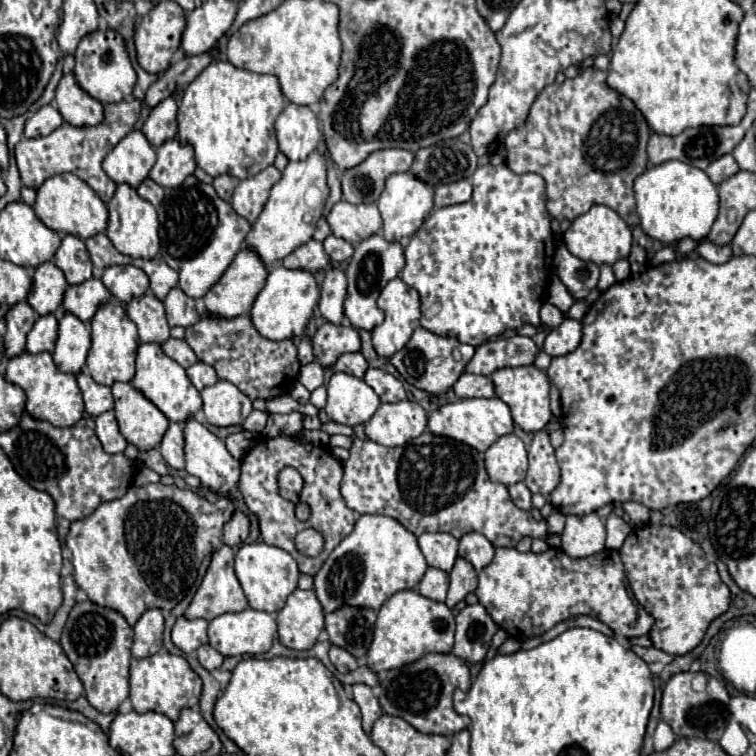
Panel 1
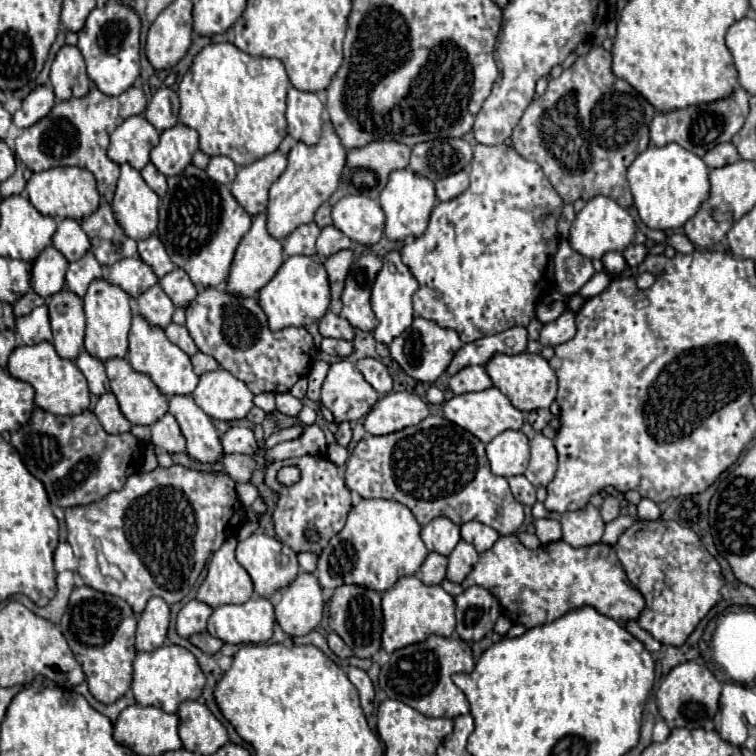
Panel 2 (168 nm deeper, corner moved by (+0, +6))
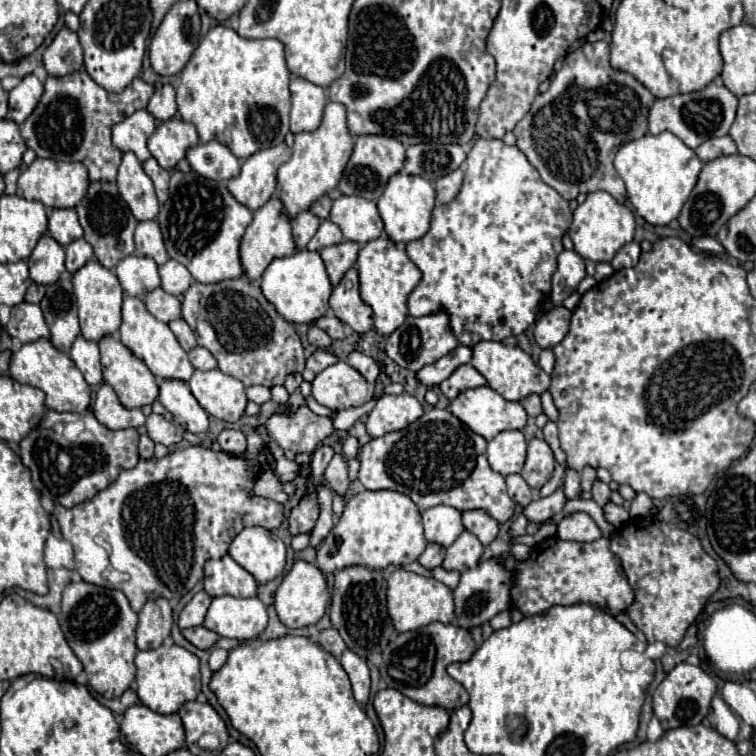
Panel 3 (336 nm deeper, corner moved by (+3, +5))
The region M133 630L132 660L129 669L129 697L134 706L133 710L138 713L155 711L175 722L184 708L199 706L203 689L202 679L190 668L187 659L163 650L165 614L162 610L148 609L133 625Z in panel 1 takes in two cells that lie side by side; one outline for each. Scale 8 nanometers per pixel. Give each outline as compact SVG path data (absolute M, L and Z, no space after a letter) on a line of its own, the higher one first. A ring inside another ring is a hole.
M148 609L133 625L132 658L142 659L163 651L165 614L160 609Z
M167 651L149 655L142 659L132 658L129 669L129 697L134 711L147 713L155 711L166 715L172 722L177 721L184 708L195 708L203 689L200 676L190 668L187 659Z

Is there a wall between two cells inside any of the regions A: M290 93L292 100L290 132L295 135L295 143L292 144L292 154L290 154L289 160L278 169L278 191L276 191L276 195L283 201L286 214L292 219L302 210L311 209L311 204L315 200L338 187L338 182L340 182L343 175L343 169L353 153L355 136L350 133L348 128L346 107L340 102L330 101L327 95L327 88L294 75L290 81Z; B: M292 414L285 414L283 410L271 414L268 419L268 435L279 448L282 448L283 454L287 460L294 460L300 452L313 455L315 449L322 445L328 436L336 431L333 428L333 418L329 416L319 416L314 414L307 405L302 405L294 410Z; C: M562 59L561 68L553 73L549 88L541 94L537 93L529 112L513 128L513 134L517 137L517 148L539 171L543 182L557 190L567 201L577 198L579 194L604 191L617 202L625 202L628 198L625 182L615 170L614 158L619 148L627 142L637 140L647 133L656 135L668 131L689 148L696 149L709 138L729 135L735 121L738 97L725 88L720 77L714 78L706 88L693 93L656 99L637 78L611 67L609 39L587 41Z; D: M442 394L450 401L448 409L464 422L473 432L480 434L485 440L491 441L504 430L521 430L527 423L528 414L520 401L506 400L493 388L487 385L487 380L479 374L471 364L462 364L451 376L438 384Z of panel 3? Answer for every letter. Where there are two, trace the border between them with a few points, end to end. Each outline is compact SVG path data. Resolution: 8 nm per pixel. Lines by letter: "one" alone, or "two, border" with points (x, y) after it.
A: two, border (329, 100), (323, 108), (320, 124), (311, 131), (301, 131), (295, 135)
B: one
C: two, border (656, 99), (650, 106), (647, 116), (648, 132)
D: two, border (486, 385), (465, 389), (451, 400)

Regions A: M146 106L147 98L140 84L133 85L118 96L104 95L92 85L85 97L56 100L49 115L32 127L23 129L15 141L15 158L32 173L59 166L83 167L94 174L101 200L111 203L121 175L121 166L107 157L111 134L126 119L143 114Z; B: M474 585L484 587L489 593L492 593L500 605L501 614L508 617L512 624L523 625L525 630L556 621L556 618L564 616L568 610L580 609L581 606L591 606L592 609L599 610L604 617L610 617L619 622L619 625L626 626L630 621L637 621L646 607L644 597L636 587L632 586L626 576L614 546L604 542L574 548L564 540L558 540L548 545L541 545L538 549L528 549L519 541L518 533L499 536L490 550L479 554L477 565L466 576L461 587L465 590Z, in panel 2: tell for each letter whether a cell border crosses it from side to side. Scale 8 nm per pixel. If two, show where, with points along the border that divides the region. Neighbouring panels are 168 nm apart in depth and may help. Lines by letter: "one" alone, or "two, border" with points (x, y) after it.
A: one
B: one

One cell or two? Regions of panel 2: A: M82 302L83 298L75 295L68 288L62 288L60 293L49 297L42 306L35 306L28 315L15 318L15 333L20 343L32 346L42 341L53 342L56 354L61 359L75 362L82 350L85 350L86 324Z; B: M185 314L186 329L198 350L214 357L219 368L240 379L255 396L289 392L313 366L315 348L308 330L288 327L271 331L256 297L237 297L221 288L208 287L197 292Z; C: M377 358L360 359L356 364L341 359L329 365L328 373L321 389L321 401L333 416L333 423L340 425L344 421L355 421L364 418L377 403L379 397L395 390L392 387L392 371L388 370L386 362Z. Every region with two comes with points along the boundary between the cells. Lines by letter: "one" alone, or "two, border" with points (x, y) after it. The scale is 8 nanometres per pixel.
A: two, border (46, 303), (49, 322), (53, 341)
B: one
C: two, border (356, 364), (357, 370), (380, 396)

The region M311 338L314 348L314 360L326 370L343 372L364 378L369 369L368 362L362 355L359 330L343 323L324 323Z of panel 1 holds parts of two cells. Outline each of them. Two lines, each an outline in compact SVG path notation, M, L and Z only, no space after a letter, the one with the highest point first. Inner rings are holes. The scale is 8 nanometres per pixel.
M324 323L311 338L314 348L314 360L326 370L332 370L333 363L343 353L355 353L361 349L359 330L343 323Z
M361 351L355 353L343 353L333 363L332 372L343 372L354 375L354 377L364 378L364 373L369 369L368 362Z

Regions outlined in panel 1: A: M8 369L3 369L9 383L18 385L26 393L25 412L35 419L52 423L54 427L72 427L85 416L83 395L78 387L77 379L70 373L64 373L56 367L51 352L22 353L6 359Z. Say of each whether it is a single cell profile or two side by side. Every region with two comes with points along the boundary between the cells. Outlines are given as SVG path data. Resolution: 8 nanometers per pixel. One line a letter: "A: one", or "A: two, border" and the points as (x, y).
A: one

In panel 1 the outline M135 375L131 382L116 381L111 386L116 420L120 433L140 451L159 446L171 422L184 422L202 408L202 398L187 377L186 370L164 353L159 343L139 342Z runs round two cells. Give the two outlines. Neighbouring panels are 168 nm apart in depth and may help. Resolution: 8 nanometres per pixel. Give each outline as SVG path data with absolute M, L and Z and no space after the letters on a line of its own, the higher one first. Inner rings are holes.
M139 342L135 368L135 375L131 380L133 387L150 399L170 422L184 422L189 417L196 416L196 413L201 410L202 398L198 389L187 377L184 367L164 353L161 344Z
M116 381L111 386L120 433L140 451L159 446L171 423L132 382Z

